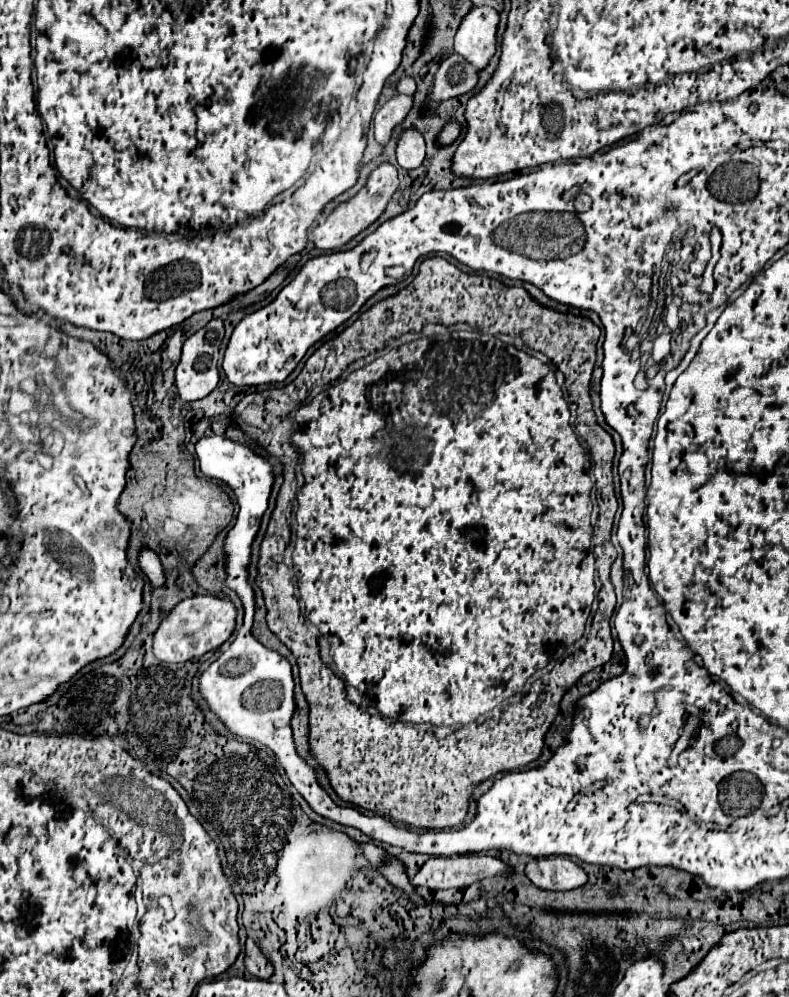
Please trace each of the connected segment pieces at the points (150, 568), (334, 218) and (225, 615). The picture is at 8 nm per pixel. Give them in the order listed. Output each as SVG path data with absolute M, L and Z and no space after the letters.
M143 547L143 549L139 551L137 561L139 561L139 569L141 569L141 573L151 581L153 589L155 589L155 587L161 587L163 581L165 581L165 575L163 575L159 557L157 557L149 547Z
M381 163L369 177L367 177L367 183L365 187L355 195L351 197L349 201L345 203L339 203L333 213L325 219L325 223L317 223L313 225L311 229L311 241L315 243L317 249L323 249L323 251L333 251L333 249L339 249L343 247L349 239L353 239L359 231L363 231L365 227L369 227L387 207L391 195L395 193L399 185L399 179L397 179L397 169L391 165L391 163Z
M197 595L191 599L183 599L159 623L153 635L153 655L165 663L183 663L207 651L213 651L229 639L235 627L235 615L237 613L231 601L217 599L213 595Z

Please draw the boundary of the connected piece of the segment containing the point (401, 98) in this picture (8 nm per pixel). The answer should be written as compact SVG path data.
M395 95L391 97L377 113L373 119L373 129L375 129L375 139L379 145L385 145L391 137L391 131L401 125L401 121L407 117L411 109L413 99L407 95Z

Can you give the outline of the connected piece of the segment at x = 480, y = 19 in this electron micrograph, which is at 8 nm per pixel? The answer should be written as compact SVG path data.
M471 7L455 35L455 53L483 69L495 53L497 25L499 13L493 7Z

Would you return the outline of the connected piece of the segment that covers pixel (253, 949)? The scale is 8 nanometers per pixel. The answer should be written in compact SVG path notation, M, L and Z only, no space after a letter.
M251 939L245 941L245 959L243 959L243 963L245 963L245 969L259 979L269 979L271 973L273 973L271 963L263 957L261 949Z

